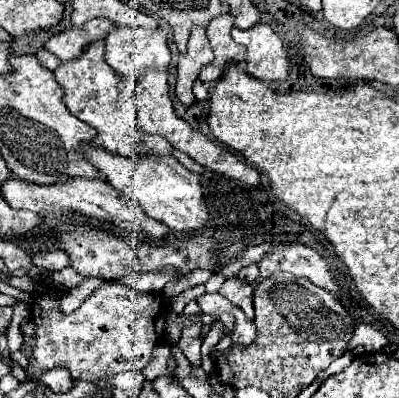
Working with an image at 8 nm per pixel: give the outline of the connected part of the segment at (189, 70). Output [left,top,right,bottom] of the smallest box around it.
[175,26,213,106]

